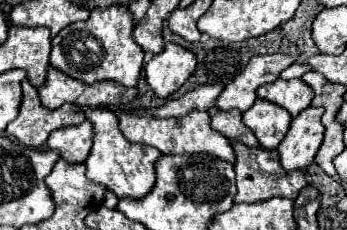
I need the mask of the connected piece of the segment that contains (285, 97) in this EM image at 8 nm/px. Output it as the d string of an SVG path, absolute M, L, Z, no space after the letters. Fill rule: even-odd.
M277 78L275 82L263 84L257 90L257 96L287 108L293 118L301 110L309 108L309 104L313 100L313 92L303 80L283 80L283 78Z

